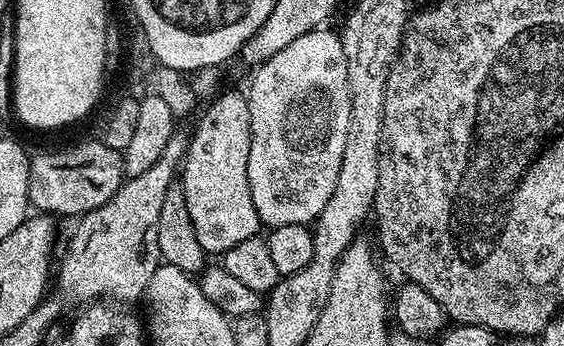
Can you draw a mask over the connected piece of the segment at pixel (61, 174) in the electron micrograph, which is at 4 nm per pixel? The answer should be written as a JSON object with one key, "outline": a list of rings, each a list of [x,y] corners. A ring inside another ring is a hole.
{"outline":[[[99,138],[83,140],[72,148],[63,148],[60,152],[43,152],[32,159],[27,202],[39,214],[78,218],[84,212],[92,212],[97,206],[105,206],[105,202],[117,194],[124,179],[120,152],[105,146]]]}

